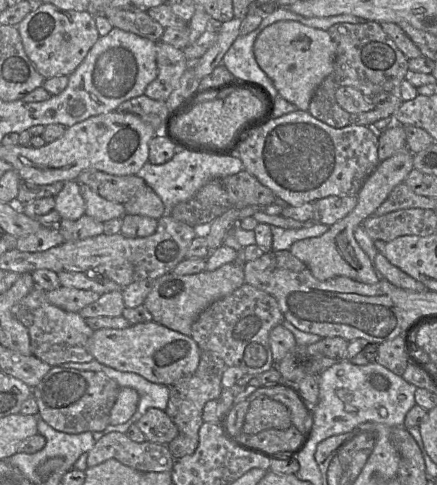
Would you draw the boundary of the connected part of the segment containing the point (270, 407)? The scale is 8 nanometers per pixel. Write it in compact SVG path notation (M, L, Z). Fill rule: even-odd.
M261 395L250 403L242 430L258 434L263 430L286 430L291 426L289 409L283 403Z

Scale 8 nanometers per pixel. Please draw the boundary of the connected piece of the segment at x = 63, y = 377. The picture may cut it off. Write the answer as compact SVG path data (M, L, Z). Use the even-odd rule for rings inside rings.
M53 366L40 381L32 388L32 397L36 400L39 414L52 428L68 434L83 432L100 432L110 424L110 412L120 391L118 383L103 372L82 371L61 366Z

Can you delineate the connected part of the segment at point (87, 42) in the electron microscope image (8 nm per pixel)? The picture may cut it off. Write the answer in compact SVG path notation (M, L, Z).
M45 3L34 4L32 11L16 27L28 58L45 79L72 74L100 37L95 16L89 12L62 10Z

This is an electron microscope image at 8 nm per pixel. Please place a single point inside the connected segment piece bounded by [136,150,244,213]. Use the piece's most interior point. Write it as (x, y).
(177, 180)

